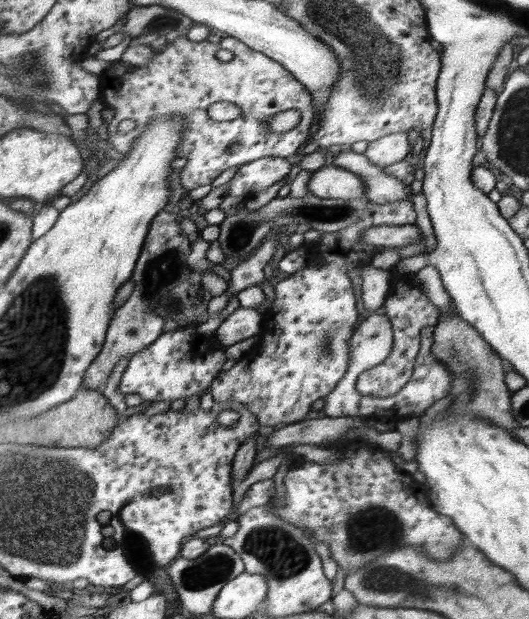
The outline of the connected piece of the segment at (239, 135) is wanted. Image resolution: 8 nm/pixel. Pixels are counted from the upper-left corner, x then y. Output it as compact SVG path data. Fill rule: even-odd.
M185 33L180 34L176 40L166 44L162 49L150 58L148 64L142 66L130 66L124 62L116 61L112 68L98 75L100 97L106 106L113 108L115 114L111 124L111 142L117 146L119 152L126 154L132 149L132 143L136 143L136 137L141 136L145 125L154 117L162 115L174 115L174 119L182 121L185 125L182 142L178 148L178 157L187 158L187 164L182 168L180 183L187 190L211 184L219 175L232 168L258 160L262 157L293 157L307 145L307 135L314 120L315 110L312 107L311 94L306 86L298 82L294 75L287 71L279 62L268 58L261 52L250 49L247 44L234 37L225 37L219 42L211 43L207 40L193 42L188 40ZM218 50L230 50L234 57L228 62L222 62L216 58ZM214 102L233 102L241 108L241 115L230 121L214 121L208 115L208 107ZM286 110L300 111L300 124L285 134L268 133L266 121L272 115ZM122 120L134 120L136 128L126 134L119 134L118 126Z

